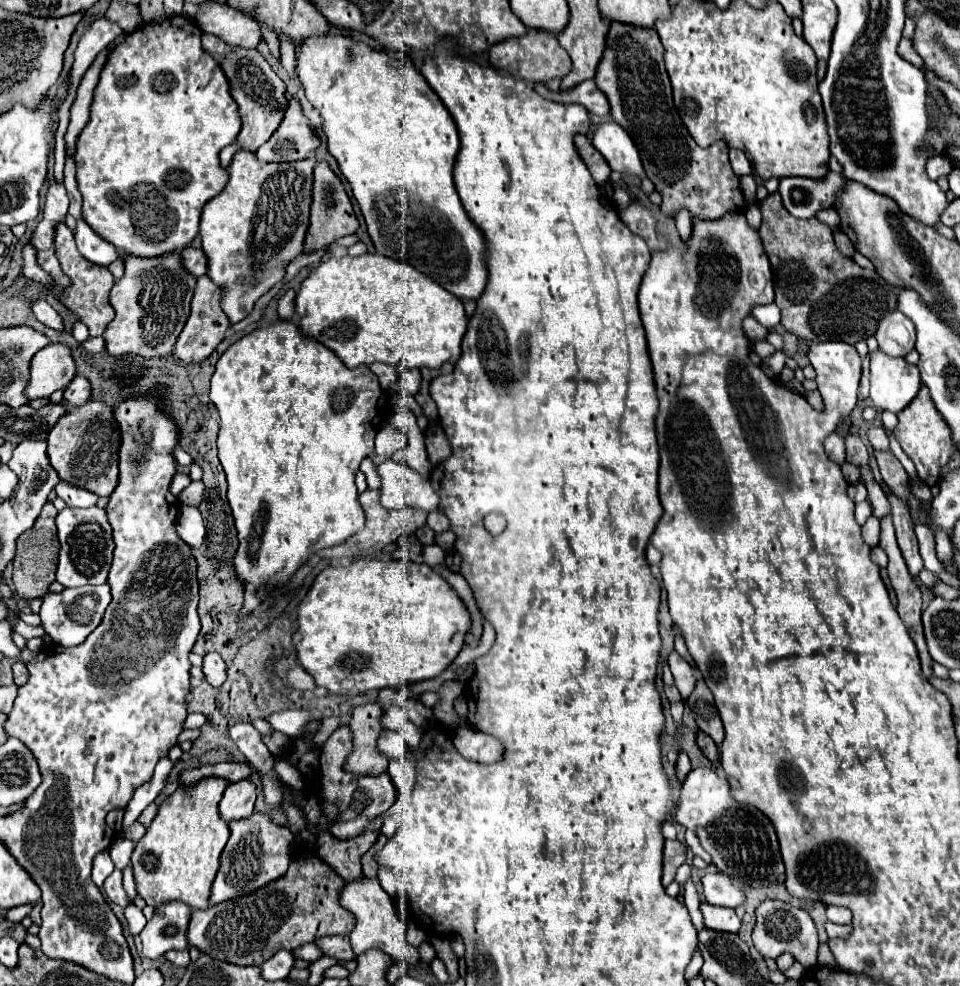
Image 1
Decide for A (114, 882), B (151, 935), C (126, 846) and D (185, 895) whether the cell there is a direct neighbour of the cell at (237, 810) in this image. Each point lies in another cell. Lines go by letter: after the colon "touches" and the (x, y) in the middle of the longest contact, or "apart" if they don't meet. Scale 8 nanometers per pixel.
A: apart
B: apart
C: apart
D: touches (218, 806)

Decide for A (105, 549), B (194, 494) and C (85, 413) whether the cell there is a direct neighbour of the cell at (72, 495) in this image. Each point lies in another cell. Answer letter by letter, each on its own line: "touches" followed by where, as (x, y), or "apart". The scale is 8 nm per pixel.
A: touches (81, 507)
B: apart
C: touches (80, 488)

